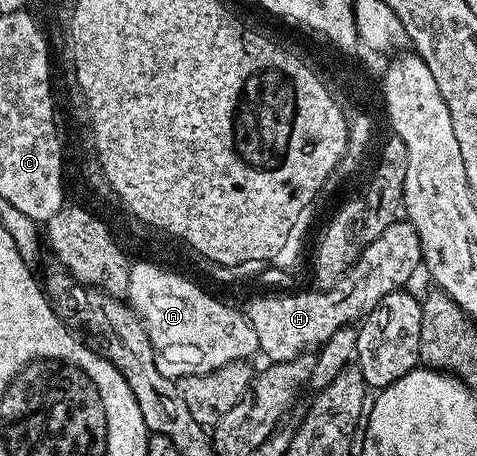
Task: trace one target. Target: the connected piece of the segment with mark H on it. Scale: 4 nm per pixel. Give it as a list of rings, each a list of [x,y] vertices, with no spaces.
[[[400,218],[383,236],[370,241],[363,254],[348,269],[341,283],[315,292],[272,291],[272,296],[257,296],[245,307],[247,320],[257,330],[260,353],[274,362],[291,360],[308,350],[315,350],[347,325],[362,321],[385,298],[385,294],[400,291],[403,284],[423,264],[423,251],[414,226]]]

